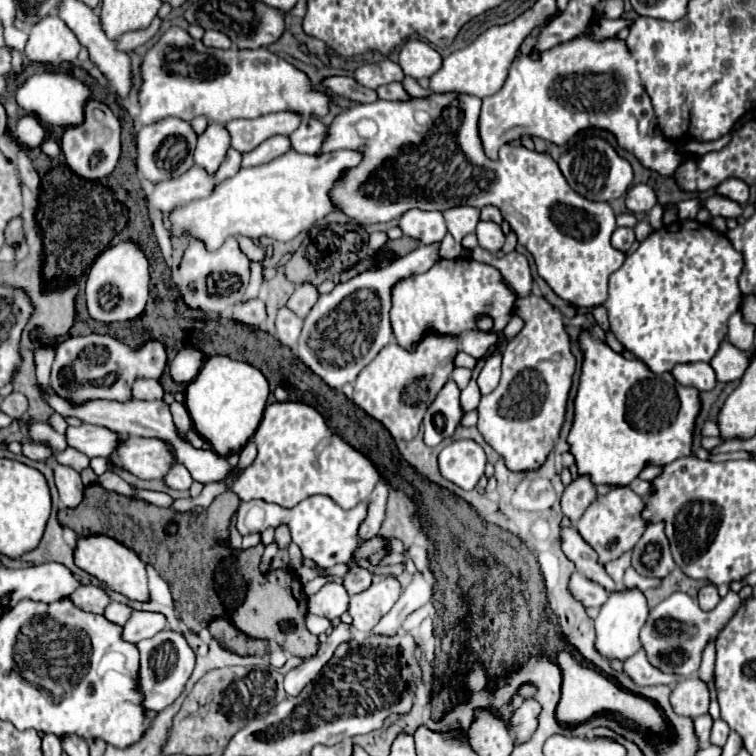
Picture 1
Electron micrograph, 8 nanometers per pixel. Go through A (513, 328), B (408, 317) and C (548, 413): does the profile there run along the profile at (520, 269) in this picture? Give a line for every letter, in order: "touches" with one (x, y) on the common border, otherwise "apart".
A: apart
B: touches (487, 264)
C: touches (526, 296)

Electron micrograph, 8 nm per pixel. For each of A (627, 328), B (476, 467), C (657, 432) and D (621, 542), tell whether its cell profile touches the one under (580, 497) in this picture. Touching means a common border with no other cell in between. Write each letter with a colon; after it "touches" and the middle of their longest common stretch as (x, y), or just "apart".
A: apart
B: apart
C: touches (587, 478)
D: touches (585, 510)

